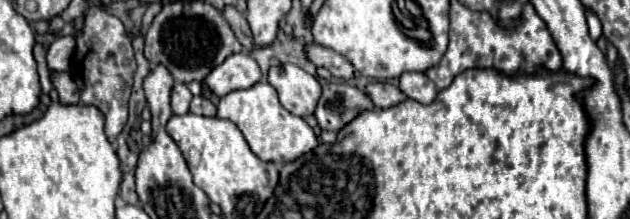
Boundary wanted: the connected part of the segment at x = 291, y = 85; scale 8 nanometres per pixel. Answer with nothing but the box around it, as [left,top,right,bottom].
[268,63,320,115]

